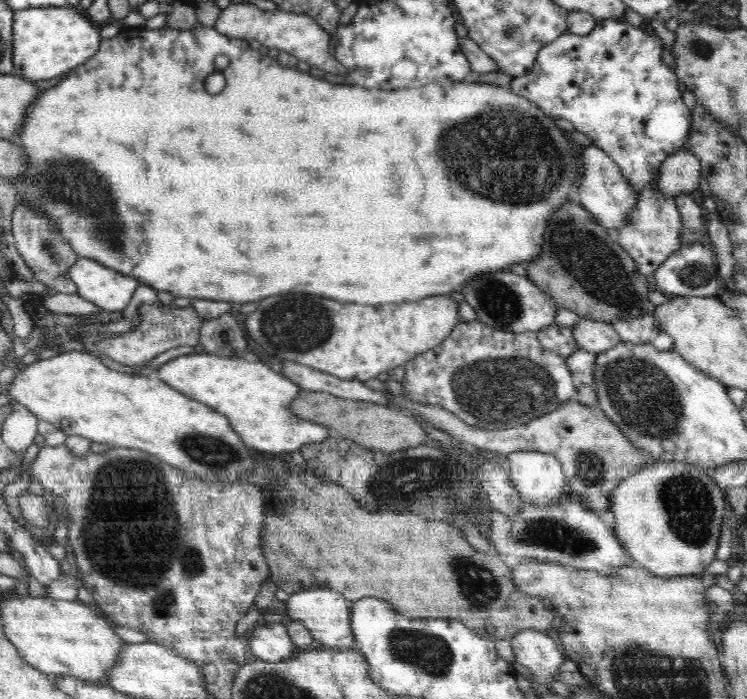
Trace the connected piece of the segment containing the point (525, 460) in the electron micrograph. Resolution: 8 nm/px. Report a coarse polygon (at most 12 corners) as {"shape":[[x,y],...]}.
{"shape":[[552,454],[509,457],[511,482],[523,501],[554,506],[567,492]]}

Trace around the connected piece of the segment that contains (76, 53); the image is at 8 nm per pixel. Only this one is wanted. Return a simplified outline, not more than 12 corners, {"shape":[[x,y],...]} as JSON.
{"shape":[[72,7],[14,11],[12,74],[68,74],[100,32]]}

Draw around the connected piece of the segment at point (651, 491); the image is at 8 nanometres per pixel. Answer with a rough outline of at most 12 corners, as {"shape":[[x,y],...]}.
{"shape":[[655,461],[612,494],[616,539],[700,576],[729,507],[711,473]]}

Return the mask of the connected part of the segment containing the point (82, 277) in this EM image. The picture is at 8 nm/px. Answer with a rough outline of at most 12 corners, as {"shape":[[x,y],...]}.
{"shape":[[80,257],[68,276],[82,298],[123,311],[136,277]]}

